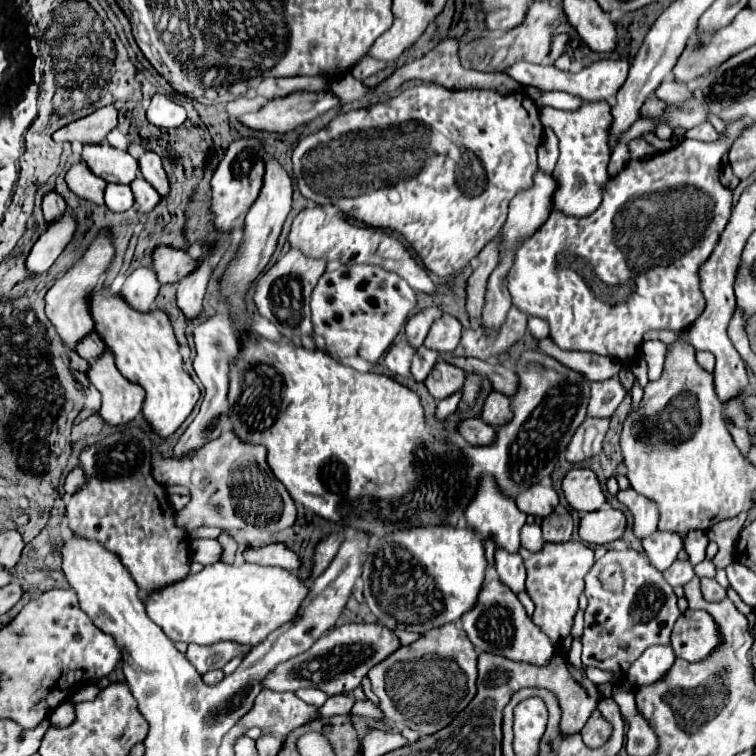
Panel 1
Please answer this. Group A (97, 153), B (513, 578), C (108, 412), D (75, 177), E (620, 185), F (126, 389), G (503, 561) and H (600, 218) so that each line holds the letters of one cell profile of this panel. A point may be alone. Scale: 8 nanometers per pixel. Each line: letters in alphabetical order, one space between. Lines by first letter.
A
B G
C F
D
E H

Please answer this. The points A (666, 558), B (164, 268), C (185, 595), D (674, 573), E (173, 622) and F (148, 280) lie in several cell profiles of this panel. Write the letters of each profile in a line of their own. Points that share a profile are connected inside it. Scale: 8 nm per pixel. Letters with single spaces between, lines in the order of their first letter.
A
B
C E
D
F

